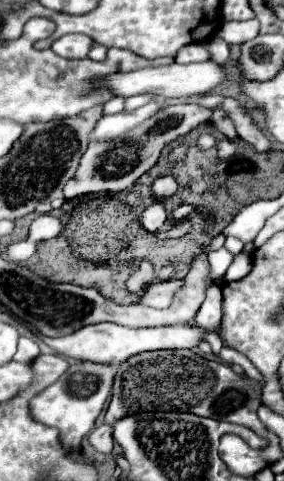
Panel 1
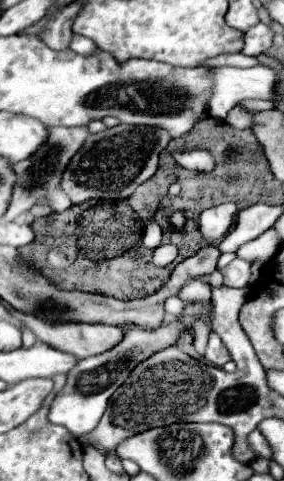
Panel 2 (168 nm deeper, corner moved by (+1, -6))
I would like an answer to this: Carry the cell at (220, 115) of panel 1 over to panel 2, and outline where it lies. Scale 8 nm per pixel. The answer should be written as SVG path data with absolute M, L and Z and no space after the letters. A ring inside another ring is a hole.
M235 106L229 114L227 114L227 118L225 118L225 122L229 124L229 126L233 126L233 128L237 128L237 130L243 130L243 128L249 128L251 126L251 112L249 110L245 110L243 106Z

